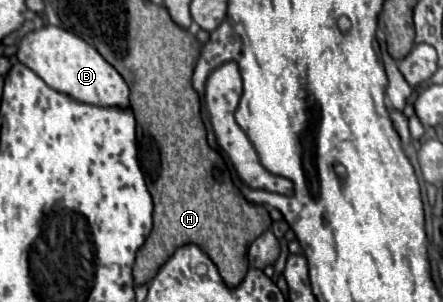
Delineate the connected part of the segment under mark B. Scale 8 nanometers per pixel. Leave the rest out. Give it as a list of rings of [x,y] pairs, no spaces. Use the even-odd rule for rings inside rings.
[[[42,26],[30,34],[26,34],[20,42],[16,58],[28,66],[32,72],[36,72],[50,88],[56,92],[68,94],[70,98],[90,104],[90,106],[114,106],[126,110],[128,104],[128,86],[124,78],[116,72],[114,66],[110,66],[96,48],[86,44],[76,34],[62,30],[58,26]]]

